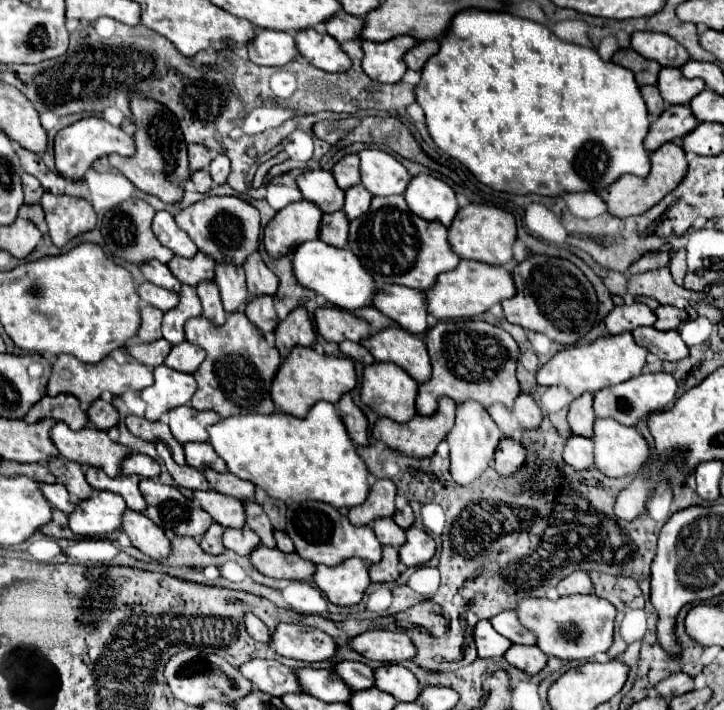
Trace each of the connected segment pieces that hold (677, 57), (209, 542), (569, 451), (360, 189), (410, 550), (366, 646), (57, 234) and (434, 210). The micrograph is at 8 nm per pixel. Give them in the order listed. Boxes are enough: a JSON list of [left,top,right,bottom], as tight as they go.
[[632,32,690,68],[200,522,226,554],[564,436,594,470],[344,184,372,220],[400,526,436,568],[350,630,416,664],[42,192,96,248],[404,174,458,226]]

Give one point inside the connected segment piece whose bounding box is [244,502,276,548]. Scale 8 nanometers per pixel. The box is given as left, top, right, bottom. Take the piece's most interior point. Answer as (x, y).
(256, 519)

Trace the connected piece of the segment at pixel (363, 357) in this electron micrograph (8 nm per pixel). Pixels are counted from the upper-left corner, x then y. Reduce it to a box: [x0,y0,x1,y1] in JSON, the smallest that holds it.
[340,340,374,364]

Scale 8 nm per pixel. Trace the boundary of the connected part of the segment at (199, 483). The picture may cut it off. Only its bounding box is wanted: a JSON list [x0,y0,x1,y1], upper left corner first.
[156,442,210,490]

